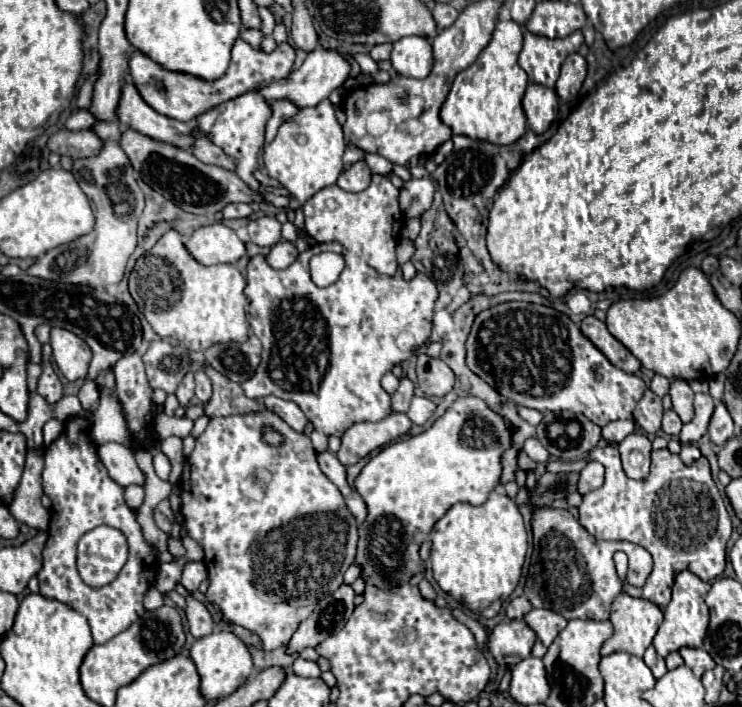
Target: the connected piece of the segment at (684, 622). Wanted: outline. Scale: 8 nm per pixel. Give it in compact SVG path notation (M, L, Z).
M688 570L680 572L676 576L674 586L672 586L672 600L664 608L664 622L654 636L654 648L662 658L666 658L670 652L676 652L684 646L702 648L702 640L708 630L708 608L704 604L708 590L710 590L710 584L702 582L696 574L692 574Z

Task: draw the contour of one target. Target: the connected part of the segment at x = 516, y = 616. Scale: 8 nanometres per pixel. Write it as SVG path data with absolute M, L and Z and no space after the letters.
M520 596L520 598L514 598L508 606L506 606L506 616L510 620L522 620L528 612L532 610L532 604L528 602L526 596Z

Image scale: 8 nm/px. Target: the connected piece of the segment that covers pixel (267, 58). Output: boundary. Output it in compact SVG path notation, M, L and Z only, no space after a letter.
M238 38L232 48L232 62L230 62L228 72L214 82L206 82L206 80L194 78L190 74L162 70L146 54L134 50L130 56L130 80L136 86L136 90L140 92L140 96L144 98L144 102L150 104L156 112L160 112L168 118L180 120L180 122L192 122L200 114L204 114L206 110L210 110L222 102L228 102L250 90L258 90L270 82L286 78L292 70L294 56L296 56L296 50L290 44L282 44L272 54L266 54L266 52L254 50L244 40Z

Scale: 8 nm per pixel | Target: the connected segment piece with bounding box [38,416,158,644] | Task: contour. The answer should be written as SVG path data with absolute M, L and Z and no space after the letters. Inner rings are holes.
M72 416L64 422L62 434L46 448L46 466L42 476L44 494L52 500L52 518L48 528L48 540L42 550L44 566L38 572L40 594L74 606L74 610L88 618L94 644L104 644L144 614L142 600L146 590L156 582L158 556L154 548L146 542L142 528L136 520L136 512L124 500L124 486L114 482L100 462L96 444L92 440L92 422L88 418ZM103 524L124 532L124 536L128 538L130 556L114 582L102 588L92 588L82 582L76 570L76 544L82 534Z

